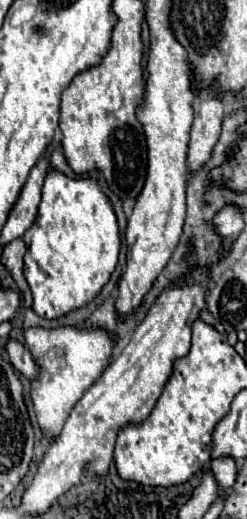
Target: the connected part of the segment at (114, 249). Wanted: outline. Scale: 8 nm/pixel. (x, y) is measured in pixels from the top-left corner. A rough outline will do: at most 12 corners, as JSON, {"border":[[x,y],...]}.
{"border":[[49,169],[23,233],[33,311],[55,319],[109,281],[119,227],[93,177]]}

